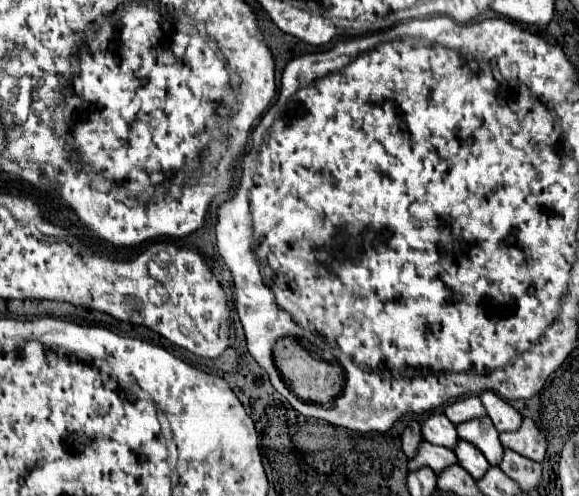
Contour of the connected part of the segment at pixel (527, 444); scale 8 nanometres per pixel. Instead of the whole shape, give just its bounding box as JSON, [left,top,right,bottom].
[500,417,548,461]

